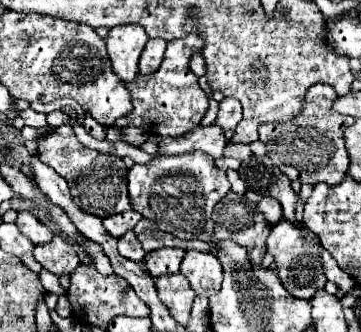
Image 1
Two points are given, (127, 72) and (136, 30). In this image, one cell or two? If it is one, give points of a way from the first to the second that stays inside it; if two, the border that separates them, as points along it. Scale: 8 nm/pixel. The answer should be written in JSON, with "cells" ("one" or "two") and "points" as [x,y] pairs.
{"cells":"one","points":[[128,53]]}

